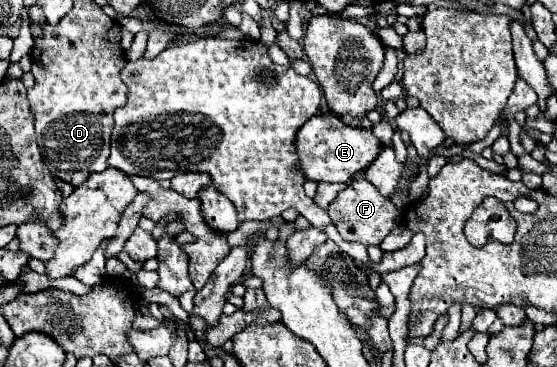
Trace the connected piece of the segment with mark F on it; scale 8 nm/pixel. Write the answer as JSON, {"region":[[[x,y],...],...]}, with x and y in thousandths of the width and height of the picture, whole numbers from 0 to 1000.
{"region":[[[637,488],[619,520],[605,531],[605,542],[591,559],[587,580],[619,657],[637,657],[655,673],[684,668],[684,657],[702,635],[702,624],[720,602],[720,575],[659,488]]]}

